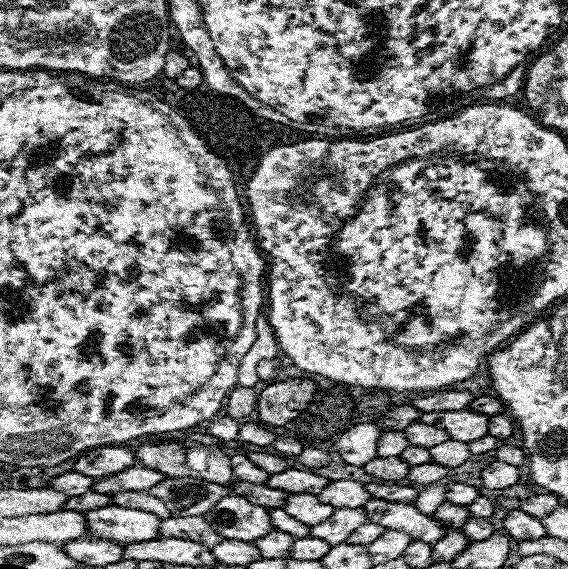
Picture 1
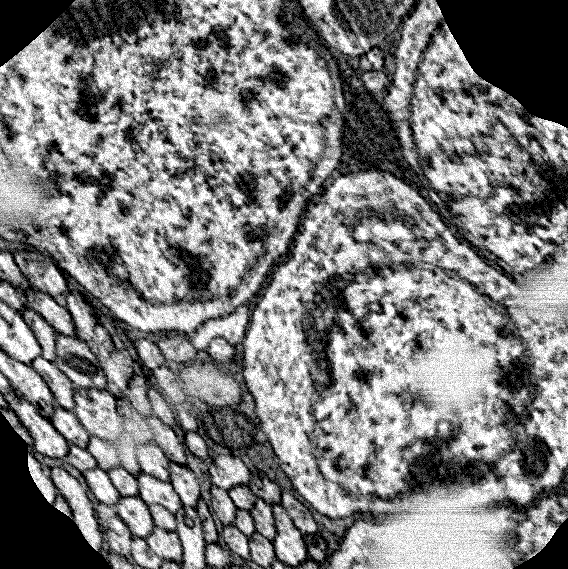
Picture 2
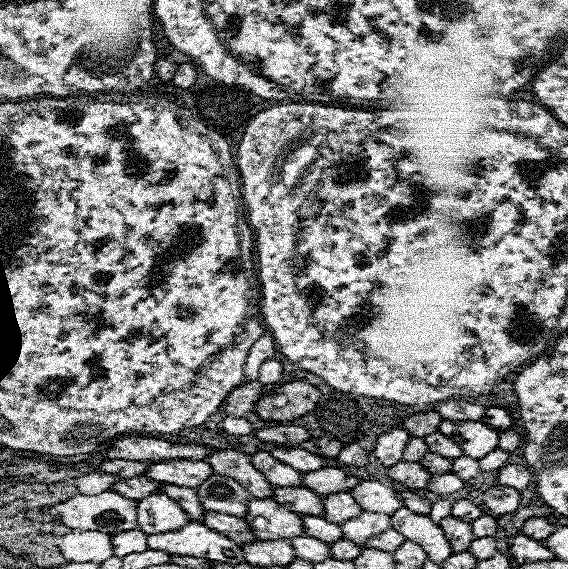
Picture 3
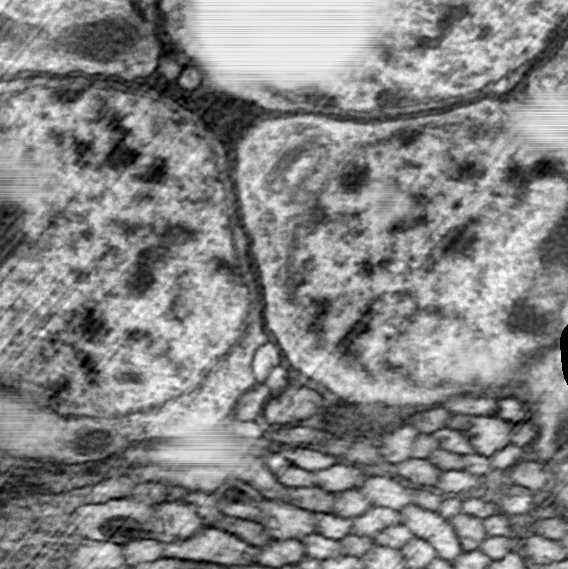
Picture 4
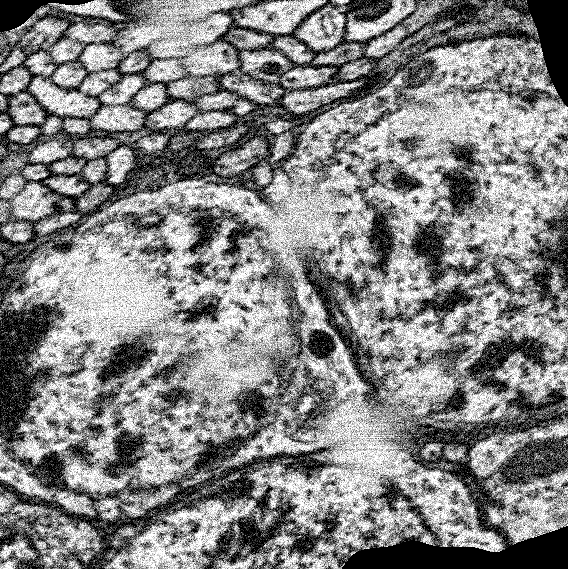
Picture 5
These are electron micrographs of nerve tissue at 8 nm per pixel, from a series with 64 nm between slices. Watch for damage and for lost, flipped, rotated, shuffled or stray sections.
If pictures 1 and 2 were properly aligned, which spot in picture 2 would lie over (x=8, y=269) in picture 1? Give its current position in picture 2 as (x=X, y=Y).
(x=114, y=90)

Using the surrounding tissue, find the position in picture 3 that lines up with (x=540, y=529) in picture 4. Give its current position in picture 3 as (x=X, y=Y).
(x=530, y=529)

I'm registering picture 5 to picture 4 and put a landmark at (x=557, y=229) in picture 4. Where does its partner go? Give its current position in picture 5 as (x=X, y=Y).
(x=20, y=413)

